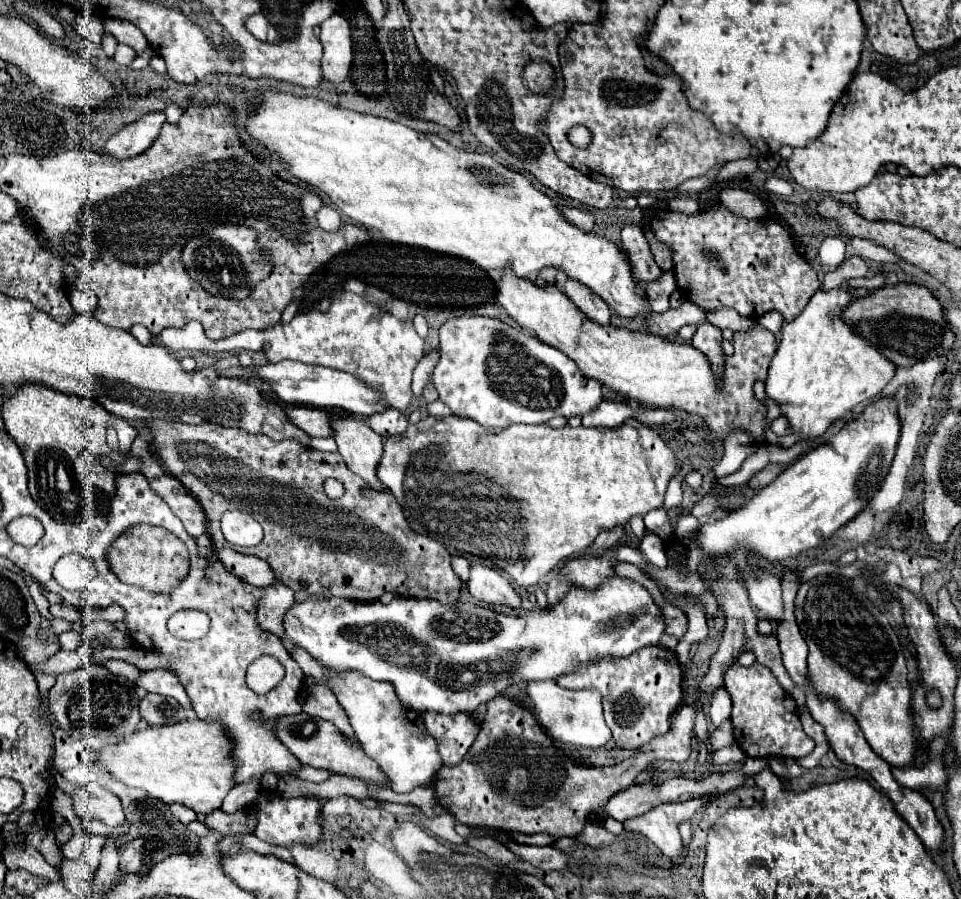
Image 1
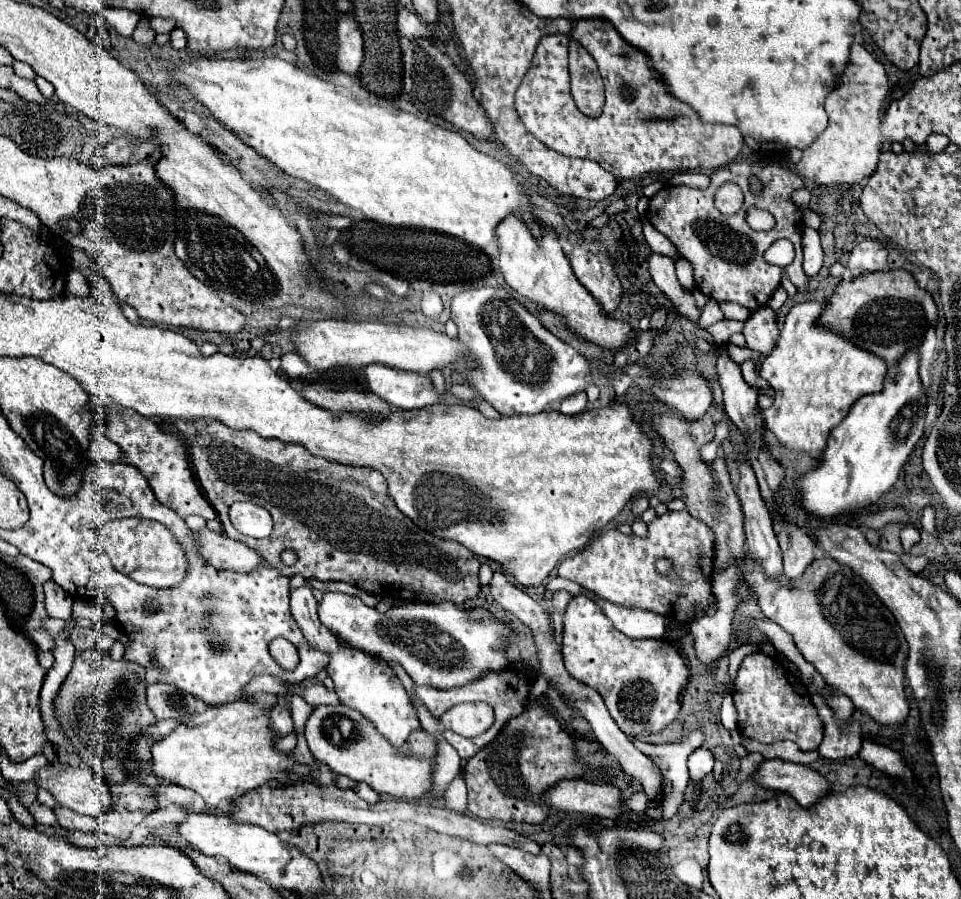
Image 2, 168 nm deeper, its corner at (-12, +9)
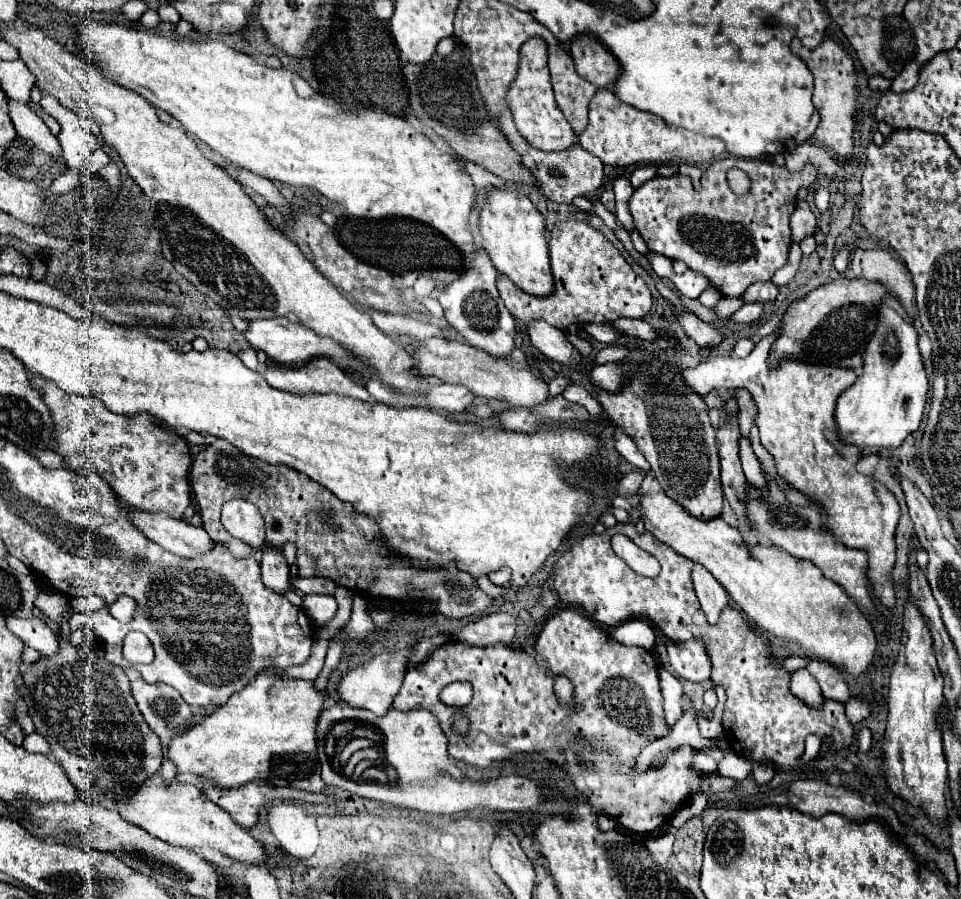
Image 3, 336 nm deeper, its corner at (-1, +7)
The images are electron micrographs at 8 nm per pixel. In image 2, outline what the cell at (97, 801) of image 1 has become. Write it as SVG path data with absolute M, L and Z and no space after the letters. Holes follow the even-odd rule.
M47 763L43 769L39 769L35 773L35 779L37 779L37 785L43 787L45 791L49 791L61 807L73 809L77 813L97 817L103 811L107 811L109 805L111 805L109 785L99 781L91 767L69 767L69 765L67 767L57 767L53 763Z

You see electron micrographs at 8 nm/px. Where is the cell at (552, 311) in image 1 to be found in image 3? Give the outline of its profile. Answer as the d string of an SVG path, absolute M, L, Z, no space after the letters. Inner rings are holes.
M492 189L480 211L480 233L482 247L500 275L506 275L518 289L534 297L552 295L554 277L550 269L546 223L526 195L510 189Z

